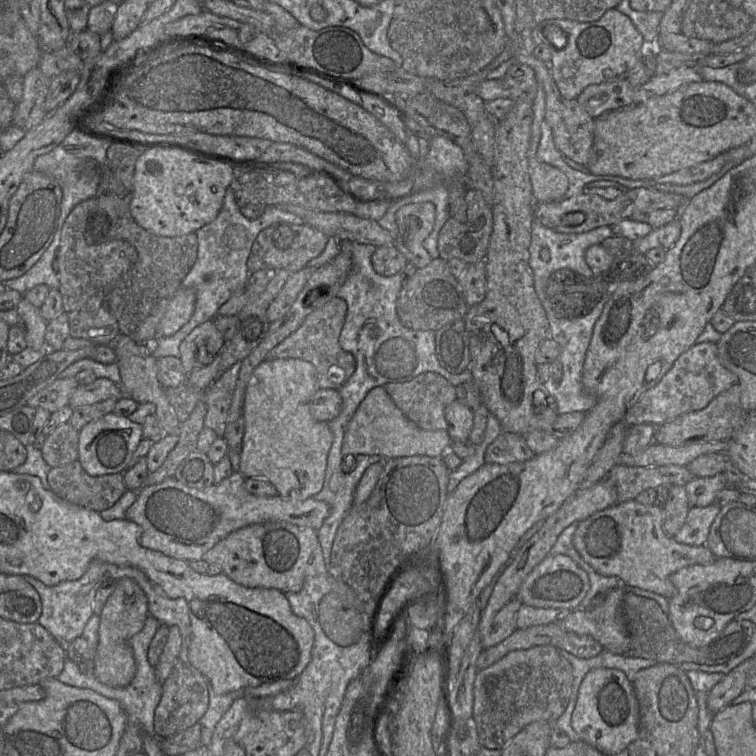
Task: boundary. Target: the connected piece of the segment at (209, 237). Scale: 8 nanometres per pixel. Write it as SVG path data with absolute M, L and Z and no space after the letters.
M230 187L226 189L223 205L217 217L211 223L195 231L198 238L197 260L181 282L182 287L192 288L196 293L193 315L174 335L158 337L158 347L153 352L153 357L156 359L169 356L180 358L180 344L191 331L200 324L214 319L218 309L232 295L245 290L250 275L247 269L247 259L251 246L257 235L275 222L303 223L298 216L275 205L265 206L259 218L247 219L241 214L235 202L234 191Z

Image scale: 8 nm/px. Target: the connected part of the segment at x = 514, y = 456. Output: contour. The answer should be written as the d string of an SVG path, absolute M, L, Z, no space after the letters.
M502 432L487 448L486 464L510 464L532 459L535 453L526 444L524 437L515 433Z

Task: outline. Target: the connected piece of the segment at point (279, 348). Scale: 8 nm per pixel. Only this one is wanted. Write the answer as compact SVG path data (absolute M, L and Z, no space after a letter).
M334 297L321 308L309 314L300 327L274 347L266 360L301 359L310 362L317 371L319 388L340 389L356 370L356 359L339 344L339 337L347 315L345 300Z

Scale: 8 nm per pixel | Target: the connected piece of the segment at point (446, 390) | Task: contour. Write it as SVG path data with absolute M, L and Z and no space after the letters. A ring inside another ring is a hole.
M434 372L418 375L410 381L383 386L397 408L419 428L427 431L446 430L446 407L456 400L456 388Z

